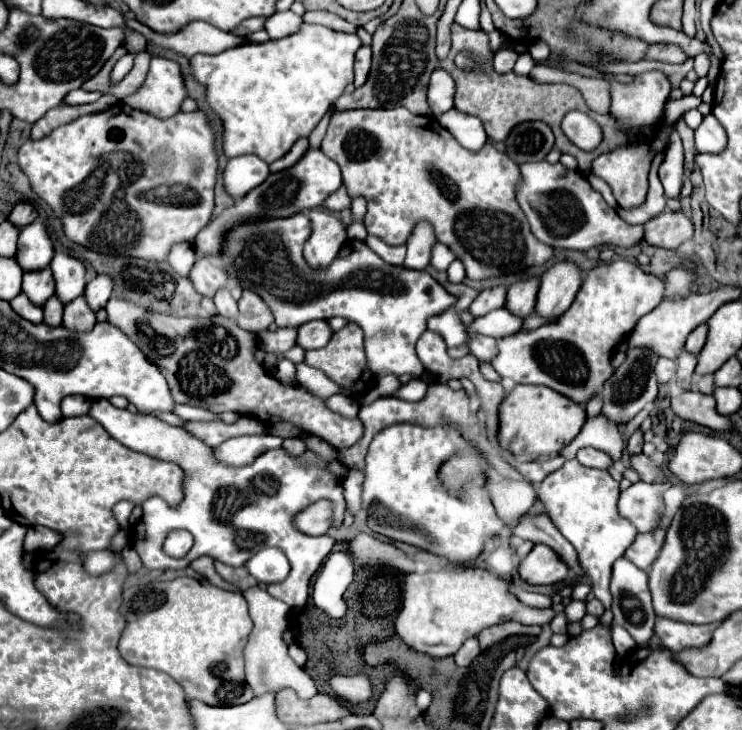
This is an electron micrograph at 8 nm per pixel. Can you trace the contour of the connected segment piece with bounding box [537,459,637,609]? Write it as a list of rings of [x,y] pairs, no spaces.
[[[569,459],[561,469],[549,473],[537,487],[537,497],[543,501],[547,515],[553,519],[557,529],[573,543],[579,563],[593,583],[593,595],[609,609],[611,593],[611,567],[625,549],[635,541],[635,525],[623,519],[617,511],[619,481],[615,481],[603,469],[583,467],[577,459]]]

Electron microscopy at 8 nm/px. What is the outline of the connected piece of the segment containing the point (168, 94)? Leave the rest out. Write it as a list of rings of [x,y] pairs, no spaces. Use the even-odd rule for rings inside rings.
[[[153,57],[143,87],[135,95],[127,97],[125,103],[157,119],[167,119],[179,113],[185,99],[187,89],[181,65],[163,57]]]

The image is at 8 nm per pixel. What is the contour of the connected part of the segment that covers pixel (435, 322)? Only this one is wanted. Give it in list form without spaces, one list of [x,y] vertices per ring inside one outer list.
[[[449,307],[447,311],[433,315],[427,319],[427,329],[439,333],[447,347],[463,347],[469,343],[469,335],[467,335],[467,325],[463,325],[459,313]]]

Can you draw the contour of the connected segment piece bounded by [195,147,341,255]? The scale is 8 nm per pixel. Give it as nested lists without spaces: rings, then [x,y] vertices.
[[[309,147],[303,155],[303,159],[299,159],[299,163],[295,163],[293,167],[279,171],[279,173],[271,173],[267,177],[267,181],[263,181],[259,187],[251,189],[243,199],[239,199],[233,207],[229,207],[221,217],[213,219],[209,225],[205,225],[199,235],[195,237],[195,249],[197,255],[211,255],[211,253],[219,253],[221,251],[221,243],[223,243],[223,235],[241,221],[247,219],[259,219],[259,217],[289,217],[295,215],[303,209],[317,209],[319,205],[323,205],[323,201],[327,199],[327,195],[335,193],[341,187],[341,171],[339,165],[331,159],[327,159],[327,155],[323,155],[321,149],[313,149]]]

